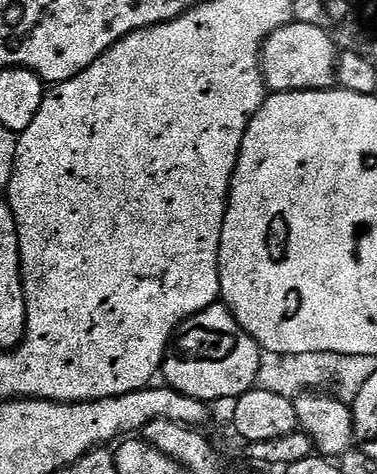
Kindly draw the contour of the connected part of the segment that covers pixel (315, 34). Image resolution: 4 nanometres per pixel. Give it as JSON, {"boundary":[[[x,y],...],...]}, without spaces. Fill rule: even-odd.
{"boundary":[[[293,22],[274,30],[260,54],[260,69],[264,71],[264,82],[269,93],[274,92],[322,92],[336,84],[336,58],[338,49],[326,30]]]}

